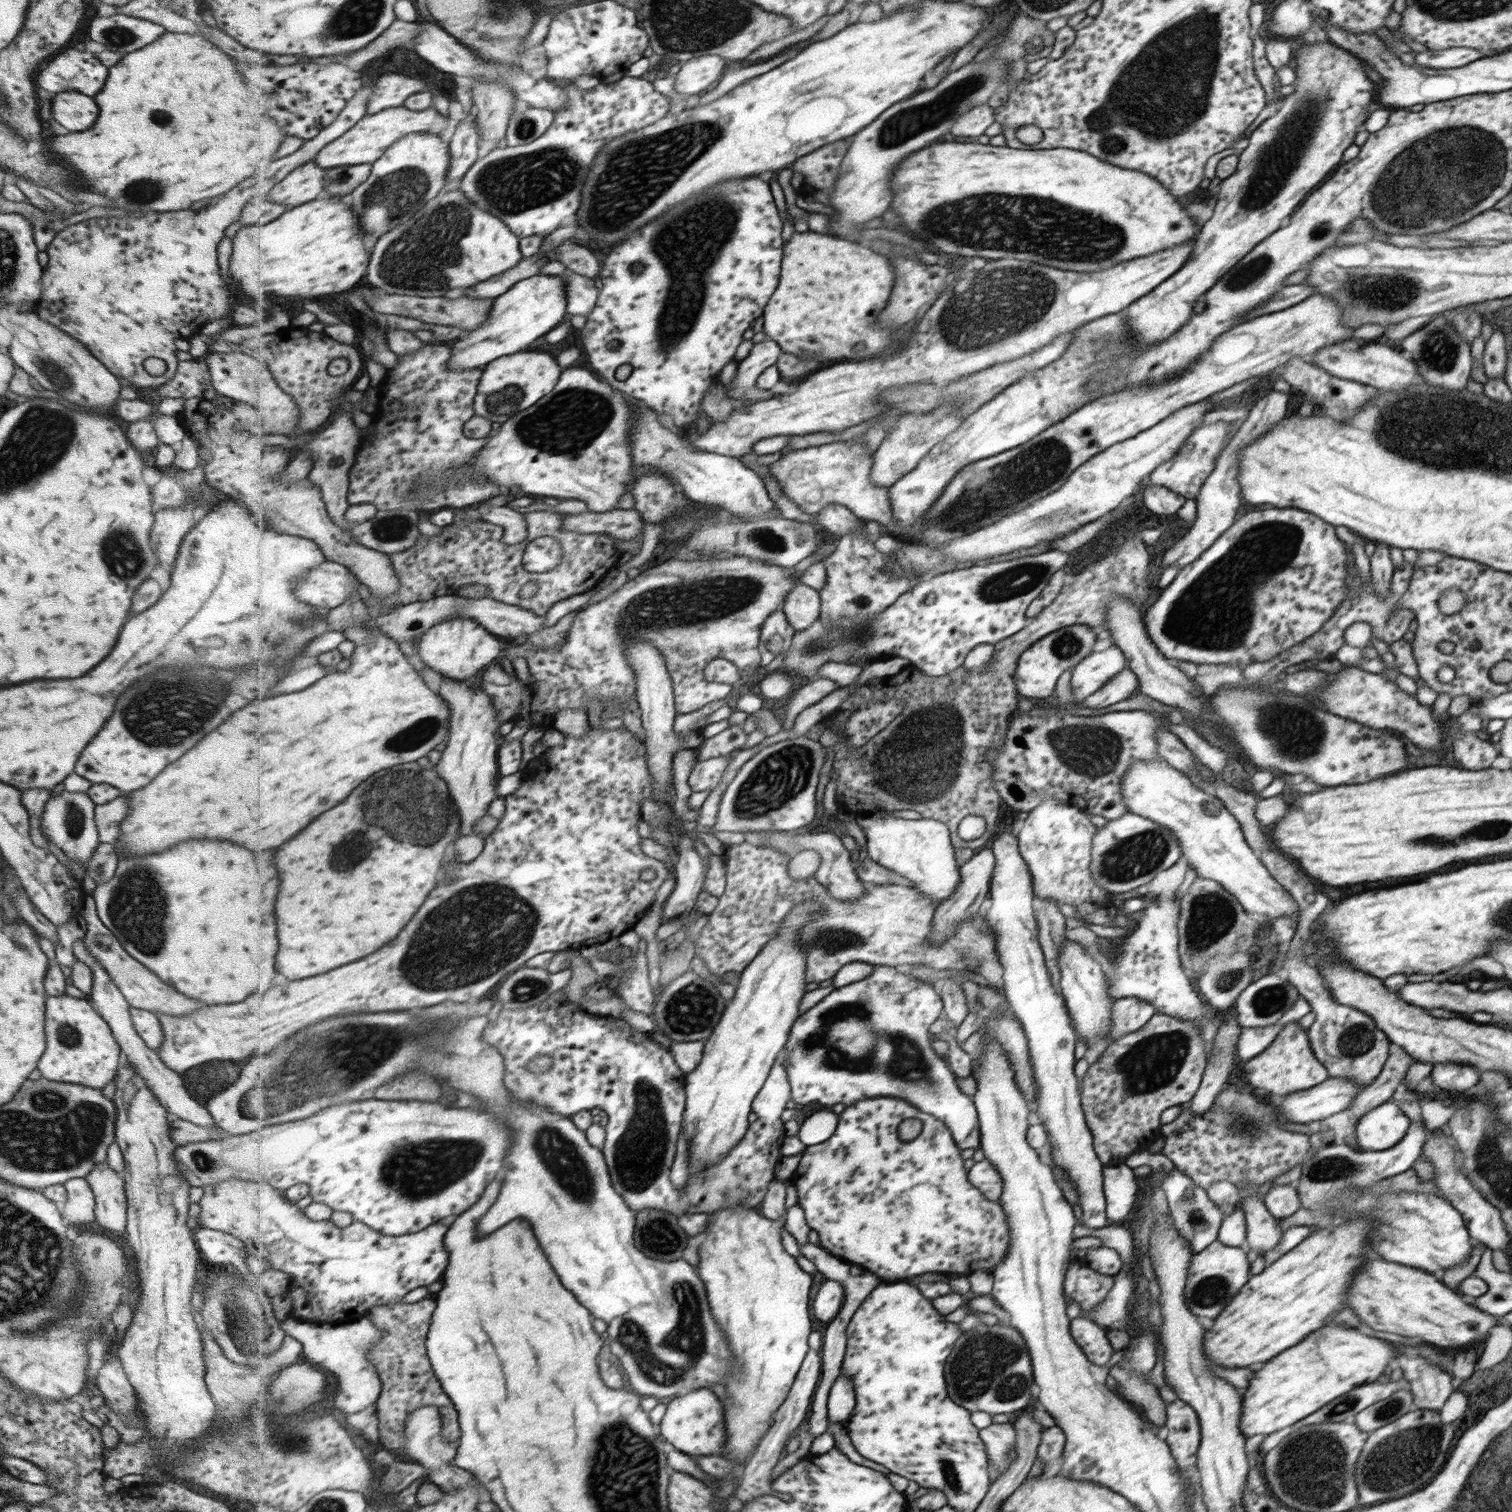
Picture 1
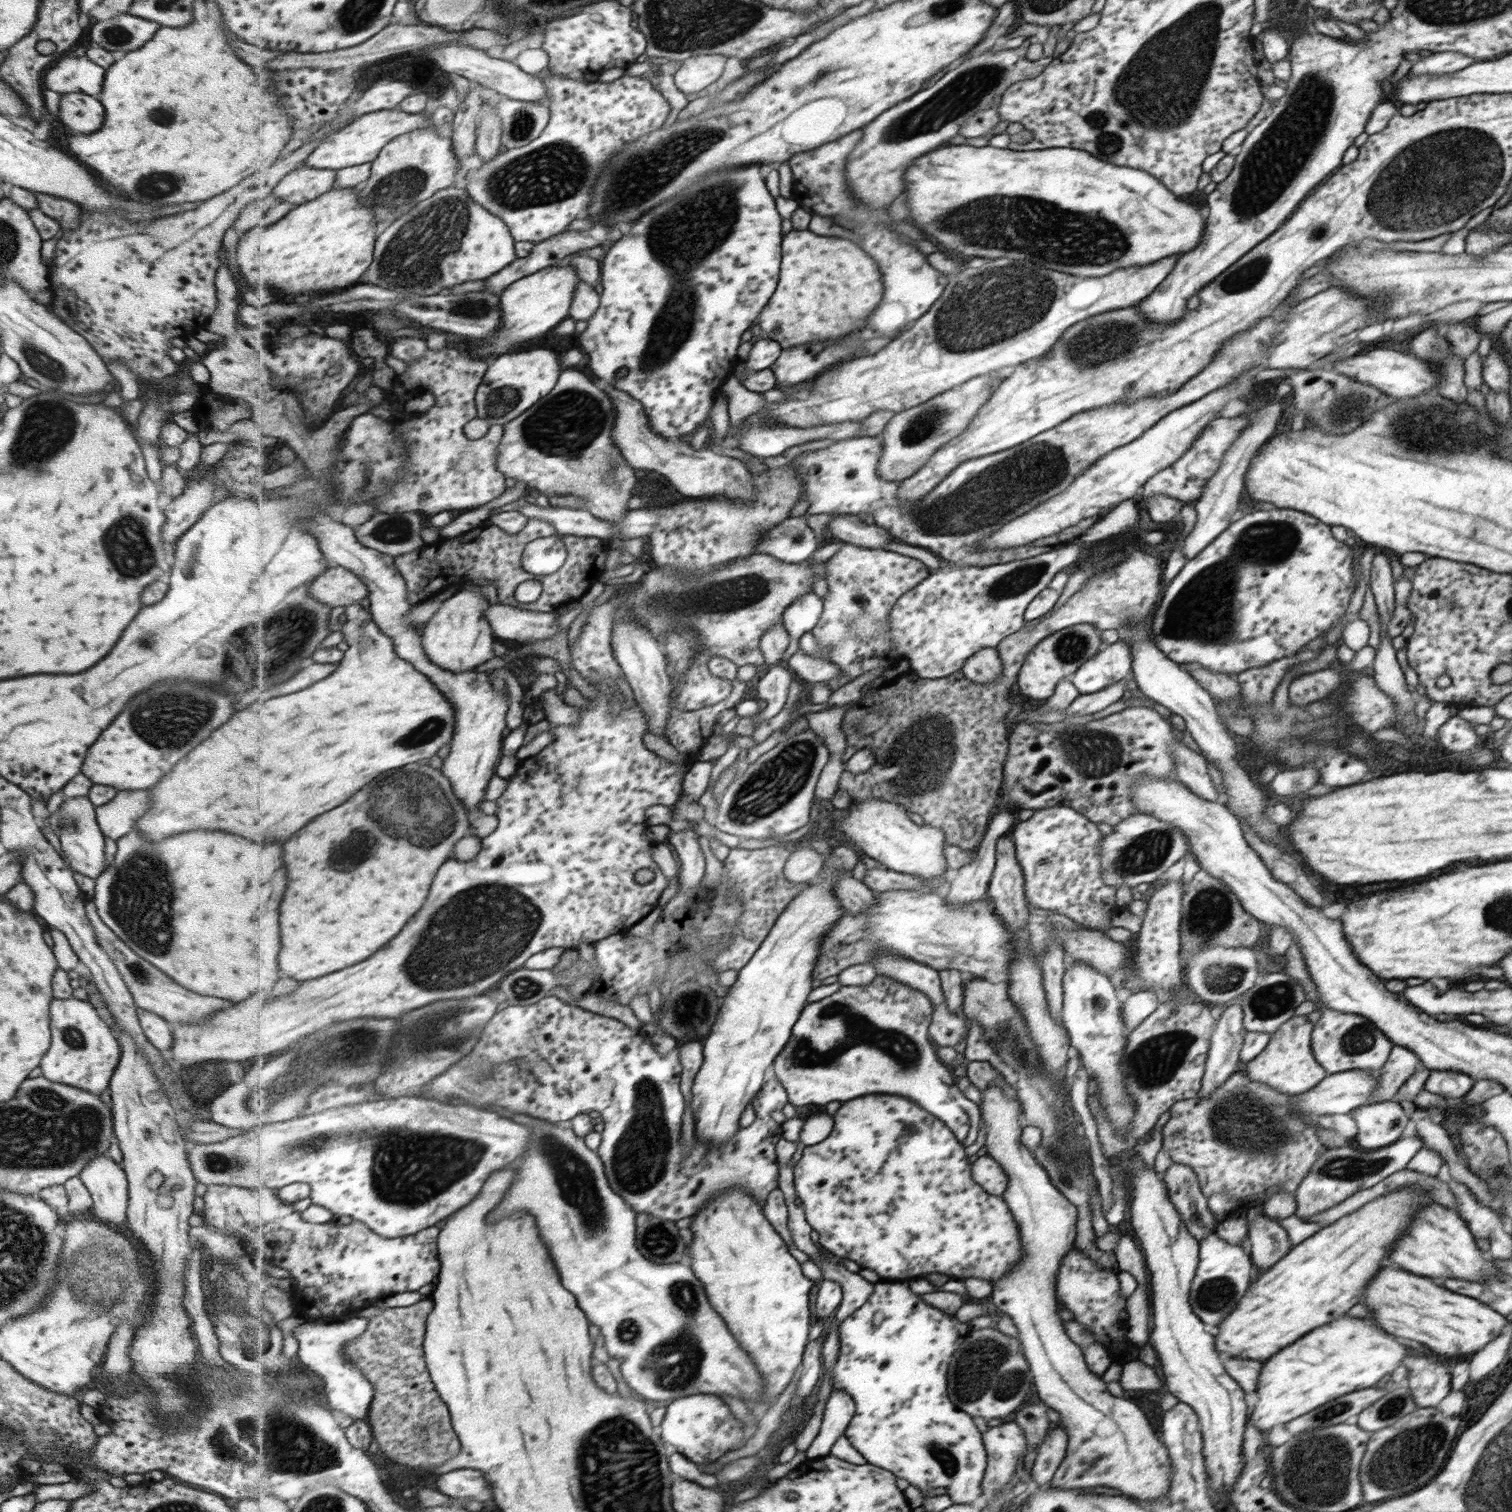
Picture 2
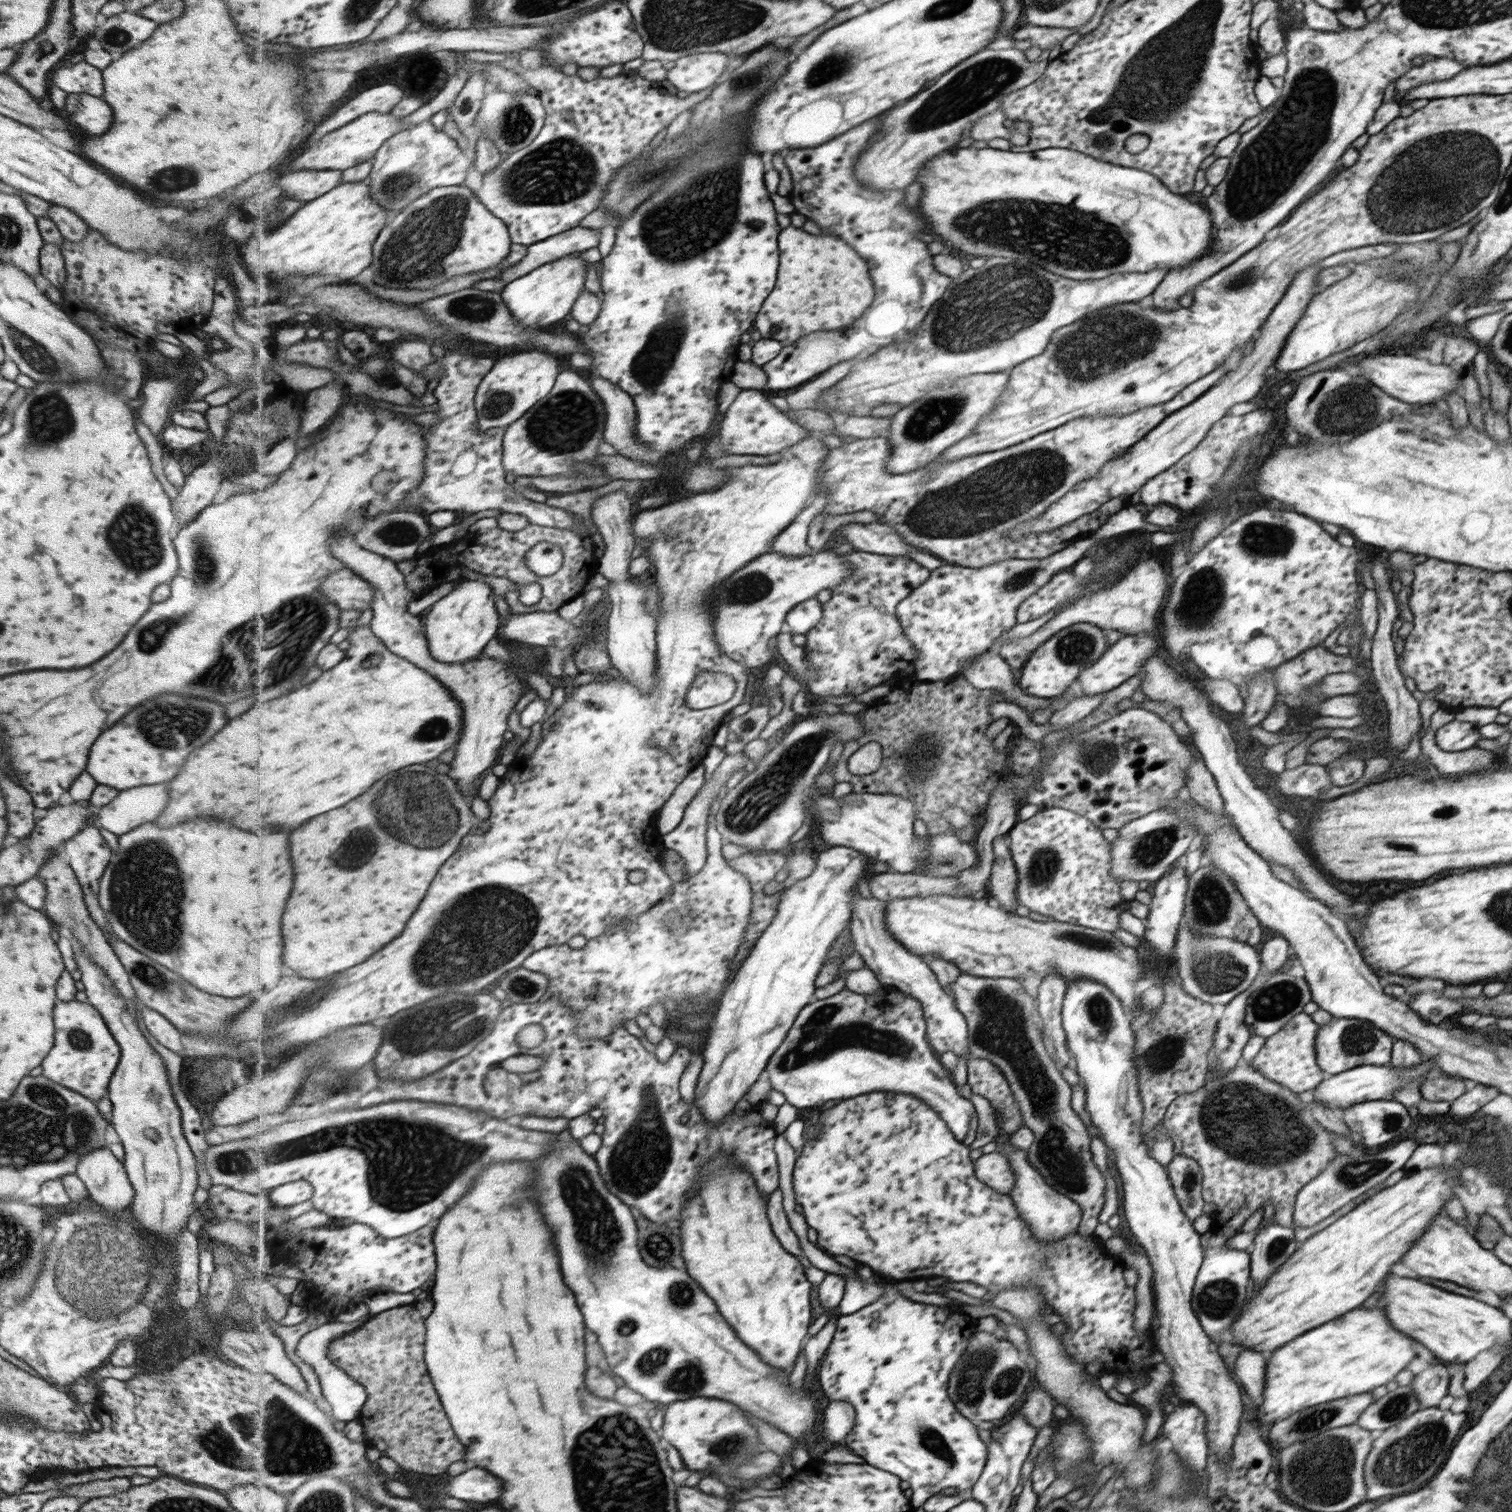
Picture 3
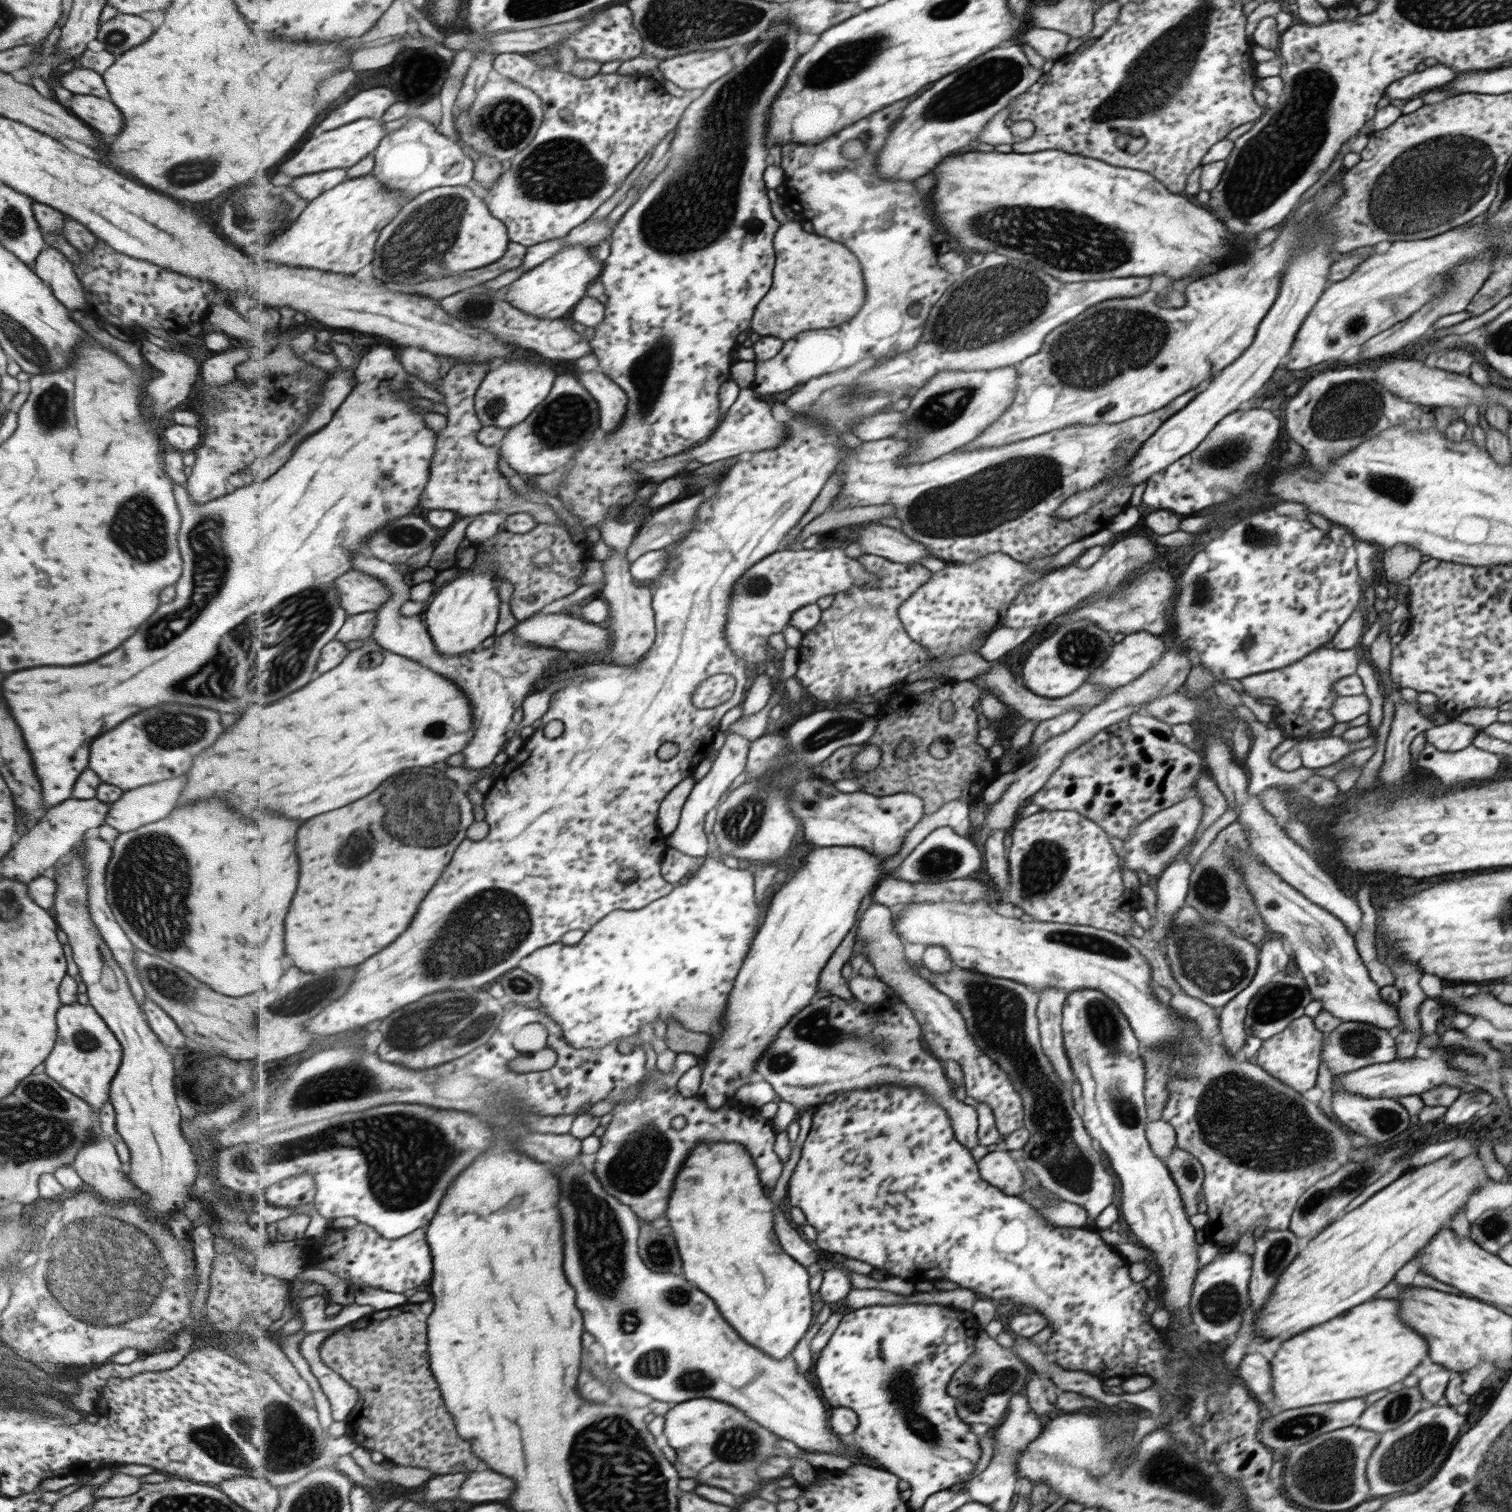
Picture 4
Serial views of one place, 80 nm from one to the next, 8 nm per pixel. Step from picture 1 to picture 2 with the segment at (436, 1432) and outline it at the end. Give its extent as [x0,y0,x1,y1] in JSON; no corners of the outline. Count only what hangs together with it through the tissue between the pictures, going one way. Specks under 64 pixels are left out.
[437,1469,493,1502]

